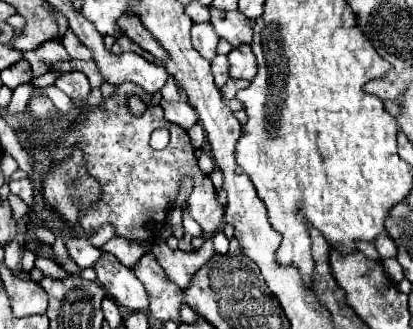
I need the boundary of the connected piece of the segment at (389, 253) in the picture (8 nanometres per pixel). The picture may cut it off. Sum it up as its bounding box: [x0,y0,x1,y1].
[374,233,396,259]

